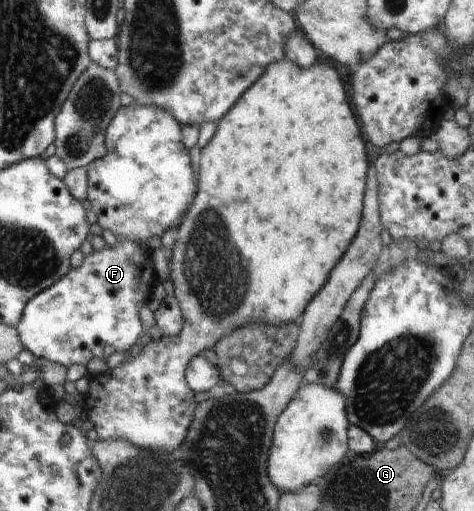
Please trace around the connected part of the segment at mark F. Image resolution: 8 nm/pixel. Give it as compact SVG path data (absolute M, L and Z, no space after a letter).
M120 236L117 237L117 246L112 248L109 245L103 251L94 251L92 255L84 258L81 266L76 269L68 271L59 282L54 283L53 286L49 286L47 290L40 291L35 297L31 299L24 307L23 317L17 322L17 331L23 340L26 349L29 349L34 356L39 358L49 359L53 363L61 363L65 367L70 367L74 363L87 365L88 361L93 358L107 358L115 351L125 351L129 353L129 349L139 341L137 337L141 335L141 321L139 321L139 307L142 306L143 301L145 301L145 291L149 291L149 287L154 286L158 283L156 279L156 271L153 269L153 258L151 249L145 247L143 243L132 242L131 240L125 240Z

